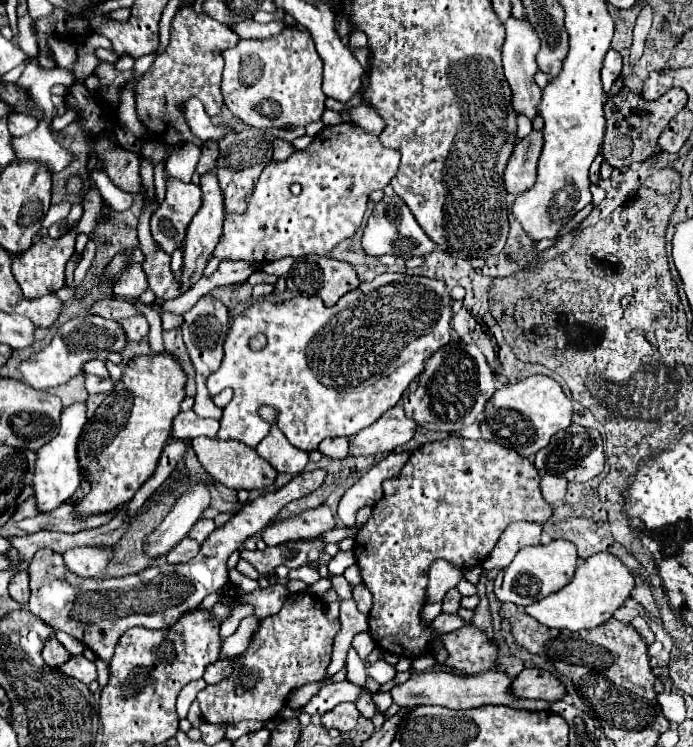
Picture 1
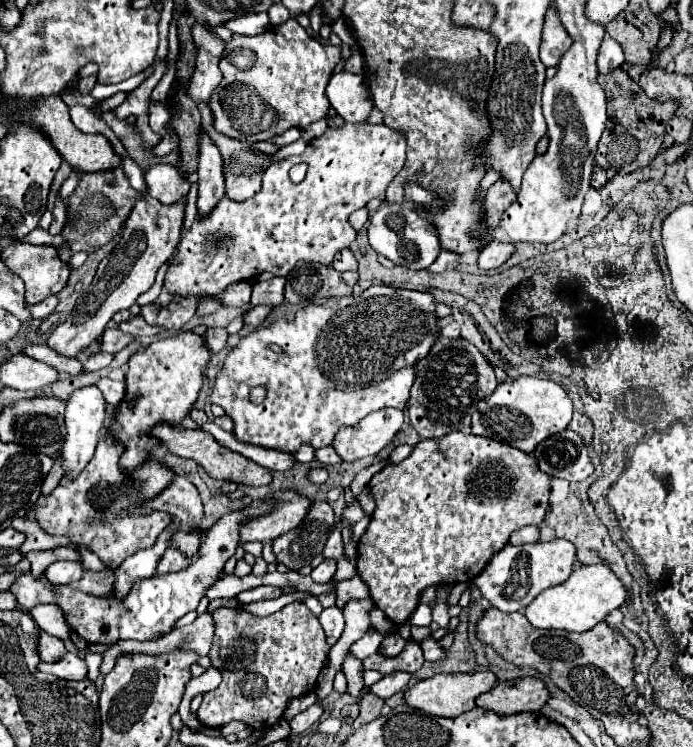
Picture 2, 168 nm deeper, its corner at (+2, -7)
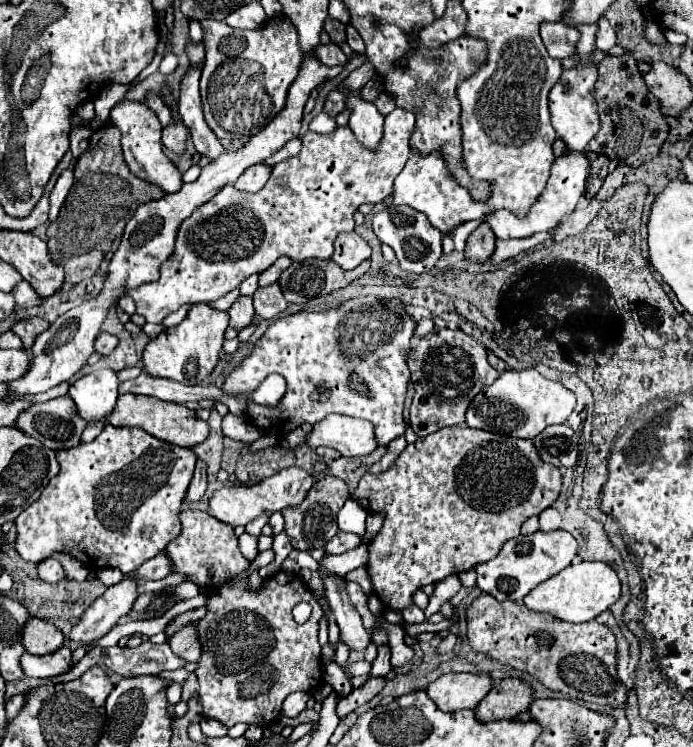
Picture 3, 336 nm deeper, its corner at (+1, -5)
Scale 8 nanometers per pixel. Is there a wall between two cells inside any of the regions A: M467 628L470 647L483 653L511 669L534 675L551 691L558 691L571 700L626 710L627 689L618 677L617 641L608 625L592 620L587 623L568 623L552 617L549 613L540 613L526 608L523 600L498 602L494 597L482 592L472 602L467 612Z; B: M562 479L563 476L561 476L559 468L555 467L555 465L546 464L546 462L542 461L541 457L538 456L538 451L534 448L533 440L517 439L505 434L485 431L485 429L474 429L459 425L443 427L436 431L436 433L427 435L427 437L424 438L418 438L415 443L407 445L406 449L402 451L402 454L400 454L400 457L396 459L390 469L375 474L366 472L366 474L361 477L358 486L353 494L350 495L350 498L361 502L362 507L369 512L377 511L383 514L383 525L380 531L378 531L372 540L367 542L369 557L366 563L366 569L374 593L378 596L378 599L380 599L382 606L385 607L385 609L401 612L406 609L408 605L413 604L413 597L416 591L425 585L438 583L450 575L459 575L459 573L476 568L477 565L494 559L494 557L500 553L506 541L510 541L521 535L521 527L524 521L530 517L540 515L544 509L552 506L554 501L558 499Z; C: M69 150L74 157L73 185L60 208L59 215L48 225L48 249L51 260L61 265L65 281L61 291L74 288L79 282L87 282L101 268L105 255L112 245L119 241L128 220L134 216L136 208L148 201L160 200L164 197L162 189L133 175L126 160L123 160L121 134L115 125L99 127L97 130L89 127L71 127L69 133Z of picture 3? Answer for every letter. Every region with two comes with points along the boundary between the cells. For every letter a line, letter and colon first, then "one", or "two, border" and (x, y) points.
A: one
B: one
C: two, border (95, 130), (89, 137), (86, 149), (74, 161)

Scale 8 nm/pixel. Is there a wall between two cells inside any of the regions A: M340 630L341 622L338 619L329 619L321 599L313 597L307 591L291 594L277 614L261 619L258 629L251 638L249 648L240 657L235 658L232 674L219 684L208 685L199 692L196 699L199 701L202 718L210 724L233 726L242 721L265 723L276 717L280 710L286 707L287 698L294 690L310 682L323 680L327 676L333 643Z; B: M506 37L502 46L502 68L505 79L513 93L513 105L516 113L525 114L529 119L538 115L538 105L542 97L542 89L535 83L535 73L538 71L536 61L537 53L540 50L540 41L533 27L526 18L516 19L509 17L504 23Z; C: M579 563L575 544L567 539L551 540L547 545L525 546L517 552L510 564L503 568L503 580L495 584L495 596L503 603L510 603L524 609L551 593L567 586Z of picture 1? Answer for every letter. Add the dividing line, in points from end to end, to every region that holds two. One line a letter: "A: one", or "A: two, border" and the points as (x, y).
A: one
B: one
C: one

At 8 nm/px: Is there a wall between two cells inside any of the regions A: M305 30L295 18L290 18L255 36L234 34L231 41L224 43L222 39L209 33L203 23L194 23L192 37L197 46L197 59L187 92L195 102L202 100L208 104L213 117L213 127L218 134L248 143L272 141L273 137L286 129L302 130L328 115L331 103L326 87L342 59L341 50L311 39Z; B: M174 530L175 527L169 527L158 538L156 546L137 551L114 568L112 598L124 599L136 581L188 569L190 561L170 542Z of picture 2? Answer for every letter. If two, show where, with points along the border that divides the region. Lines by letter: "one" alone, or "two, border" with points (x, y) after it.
A: two, border (225, 43), (217, 66), (221, 78), (212, 89), (207, 102)
B: two, border (170, 543), (156, 562), (156, 573)

